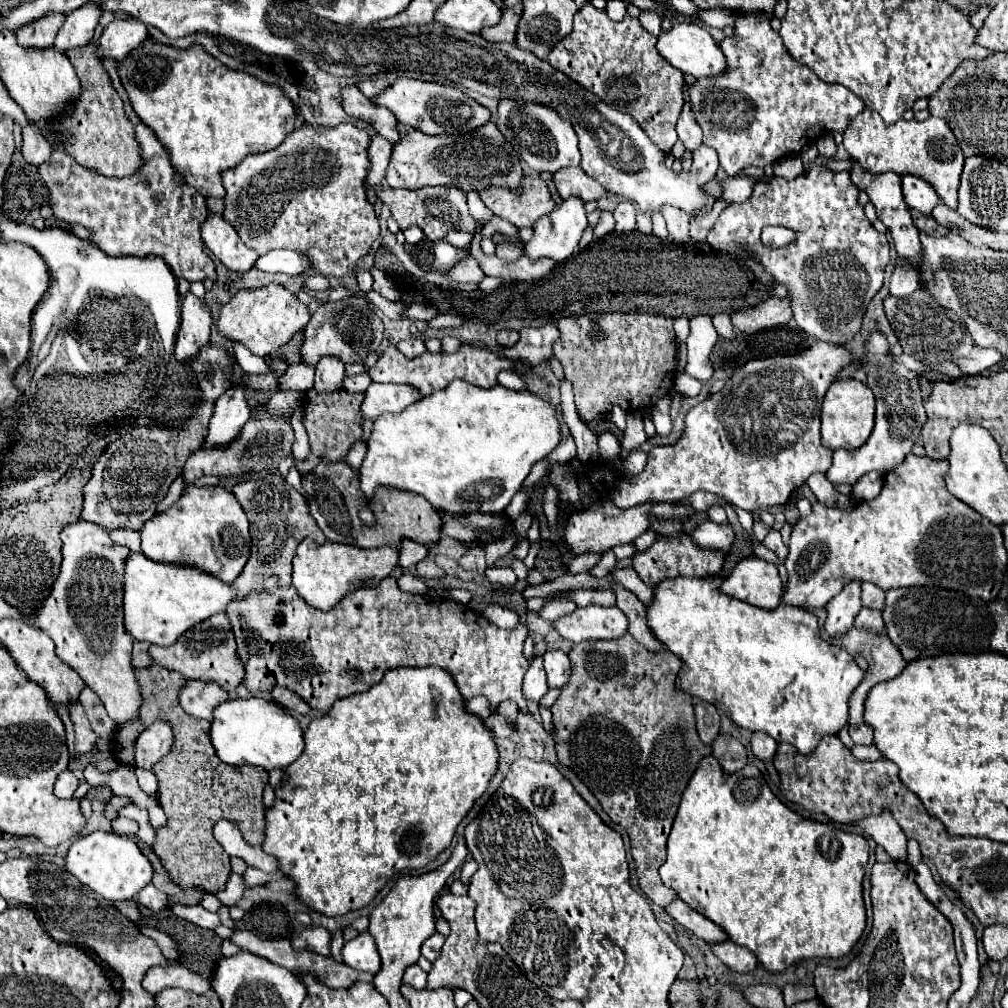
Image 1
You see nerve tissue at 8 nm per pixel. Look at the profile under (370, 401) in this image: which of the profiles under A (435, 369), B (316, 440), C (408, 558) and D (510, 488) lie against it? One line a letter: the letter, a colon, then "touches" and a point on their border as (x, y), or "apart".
A: touches (401, 383)
B: touches (360, 406)
C: apart
D: touches (399, 411)

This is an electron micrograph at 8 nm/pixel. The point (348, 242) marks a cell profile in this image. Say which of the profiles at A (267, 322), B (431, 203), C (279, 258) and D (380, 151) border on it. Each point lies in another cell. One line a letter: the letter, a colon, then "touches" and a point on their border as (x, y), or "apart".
A: apart
B: touches (367, 195)
C: touches (294, 251)
D: touches (370, 160)

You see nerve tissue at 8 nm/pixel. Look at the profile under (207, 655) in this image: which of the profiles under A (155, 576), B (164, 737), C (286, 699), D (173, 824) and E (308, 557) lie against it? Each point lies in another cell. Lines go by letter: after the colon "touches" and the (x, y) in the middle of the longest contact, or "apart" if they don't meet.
A: touches (186, 630)
B: apart
C: apart
D: touches (170, 670)
E: apart

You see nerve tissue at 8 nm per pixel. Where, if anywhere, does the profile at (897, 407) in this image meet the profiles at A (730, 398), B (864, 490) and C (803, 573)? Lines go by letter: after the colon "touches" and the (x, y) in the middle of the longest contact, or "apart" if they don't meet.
A: touches (831, 462)
B: touches (867, 473)
C: touches (898, 464)

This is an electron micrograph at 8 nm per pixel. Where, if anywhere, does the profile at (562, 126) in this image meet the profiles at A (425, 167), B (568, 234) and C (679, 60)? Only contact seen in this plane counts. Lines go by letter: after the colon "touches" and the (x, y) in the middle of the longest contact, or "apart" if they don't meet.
A: touches (509, 141)
B: apart
C: apart

